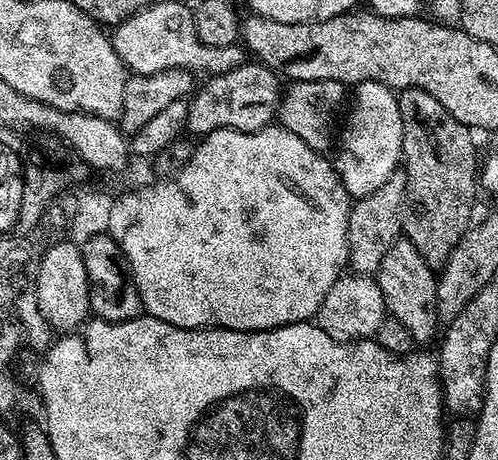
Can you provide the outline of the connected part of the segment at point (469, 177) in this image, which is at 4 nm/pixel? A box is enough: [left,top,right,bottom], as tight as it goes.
[398,90,480,268]

